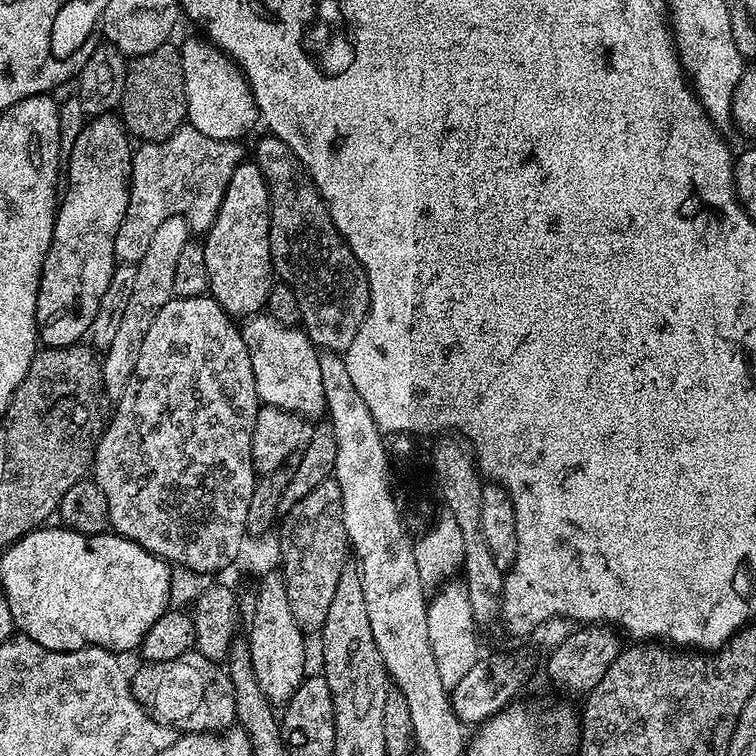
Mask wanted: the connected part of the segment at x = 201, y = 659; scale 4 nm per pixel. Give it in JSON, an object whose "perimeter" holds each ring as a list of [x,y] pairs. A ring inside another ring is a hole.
{"perimeter":[[[193,650],[178,658],[170,658],[170,662],[144,662],[141,665],[130,676],[132,693],[159,724],[167,724],[180,734],[223,732],[236,724],[234,686],[227,671],[217,661]]]}

